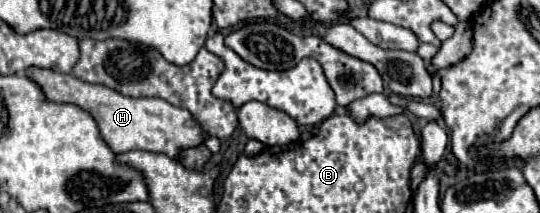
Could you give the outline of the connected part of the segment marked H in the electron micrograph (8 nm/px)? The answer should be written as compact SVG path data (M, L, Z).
M30 67L28 75L32 81L36 81L40 85L40 89L44 91L48 101L74 103L74 105L82 107L84 111L88 111L94 117L94 121L98 123L98 129L100 129L104 141L108 143L108 147L114 153L142 149L142 151L164 153L164 155L176 159L182 149L202 143L204 131L196 123L196 119L190 115L190 111L182 109L182 107L174 107L164 99L124 97L110 87L92 85L92 83L76 79L74 75L56 73L52 69Z

